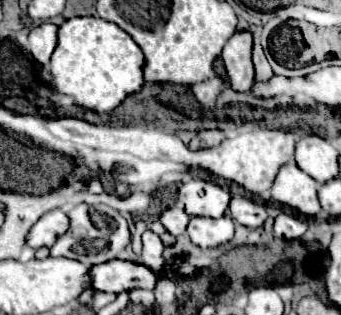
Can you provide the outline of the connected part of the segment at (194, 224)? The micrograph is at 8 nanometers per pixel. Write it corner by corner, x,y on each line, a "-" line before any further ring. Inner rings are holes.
223,215
219,219
209,219
209,217
191,217
187,233
195,245
201,249
217,247
221,243
227,243
233,239
235,223
231,215

